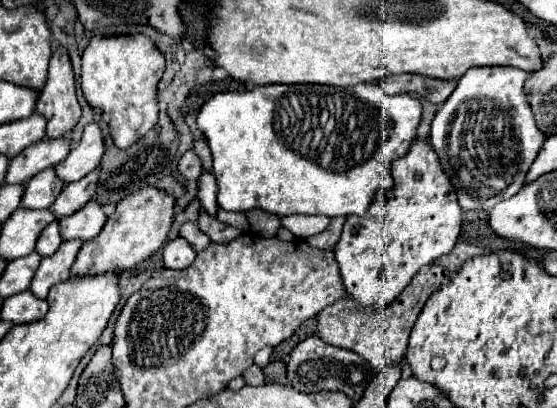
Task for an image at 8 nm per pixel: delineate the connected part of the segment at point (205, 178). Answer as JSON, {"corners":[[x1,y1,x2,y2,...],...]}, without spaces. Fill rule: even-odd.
{"corners":[[202,172,198,184,200,184,200,188,198,188,200,204,206,208,206,212,208,212,210,216,216,216,216,212,218,212,218,204,216,204,218,186,216,186,216,178,214,178,210,172]]}

